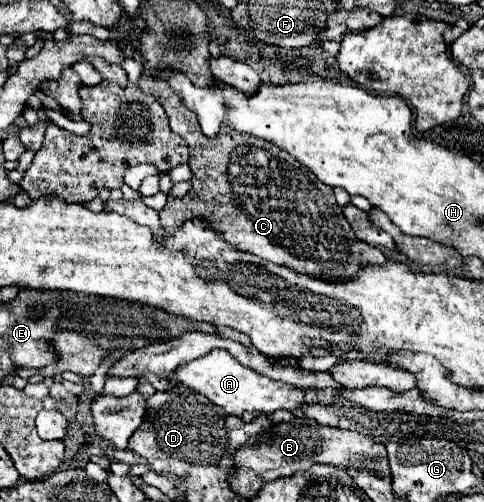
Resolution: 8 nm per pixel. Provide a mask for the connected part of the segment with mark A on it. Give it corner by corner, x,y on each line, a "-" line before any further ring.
213,349
207,355
181,365
177,371
173,371
169,375
169,383
171,385
183,383
183,385
207,395
215,405
223,407
227,411
227,415
237,415
237,417
241,417
245,411
257,411
257,413
273,413
279,409
295,411
297,407
301,407
305,403
303,389
299,389
295,385
287,385
283,381
269,379
265,375
259,375
259,373
251,371
249,367
243,367
235,357
231,357
223,349

